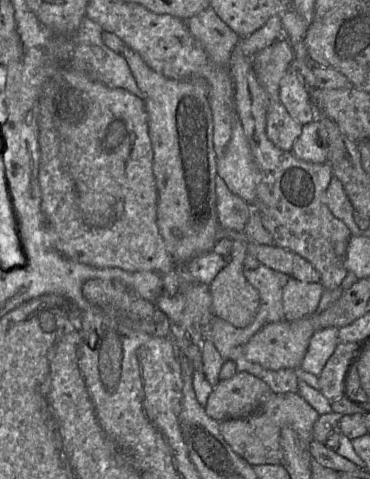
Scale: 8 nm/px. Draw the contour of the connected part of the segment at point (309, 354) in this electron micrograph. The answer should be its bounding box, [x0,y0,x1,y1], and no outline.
[301,327,339,378]

